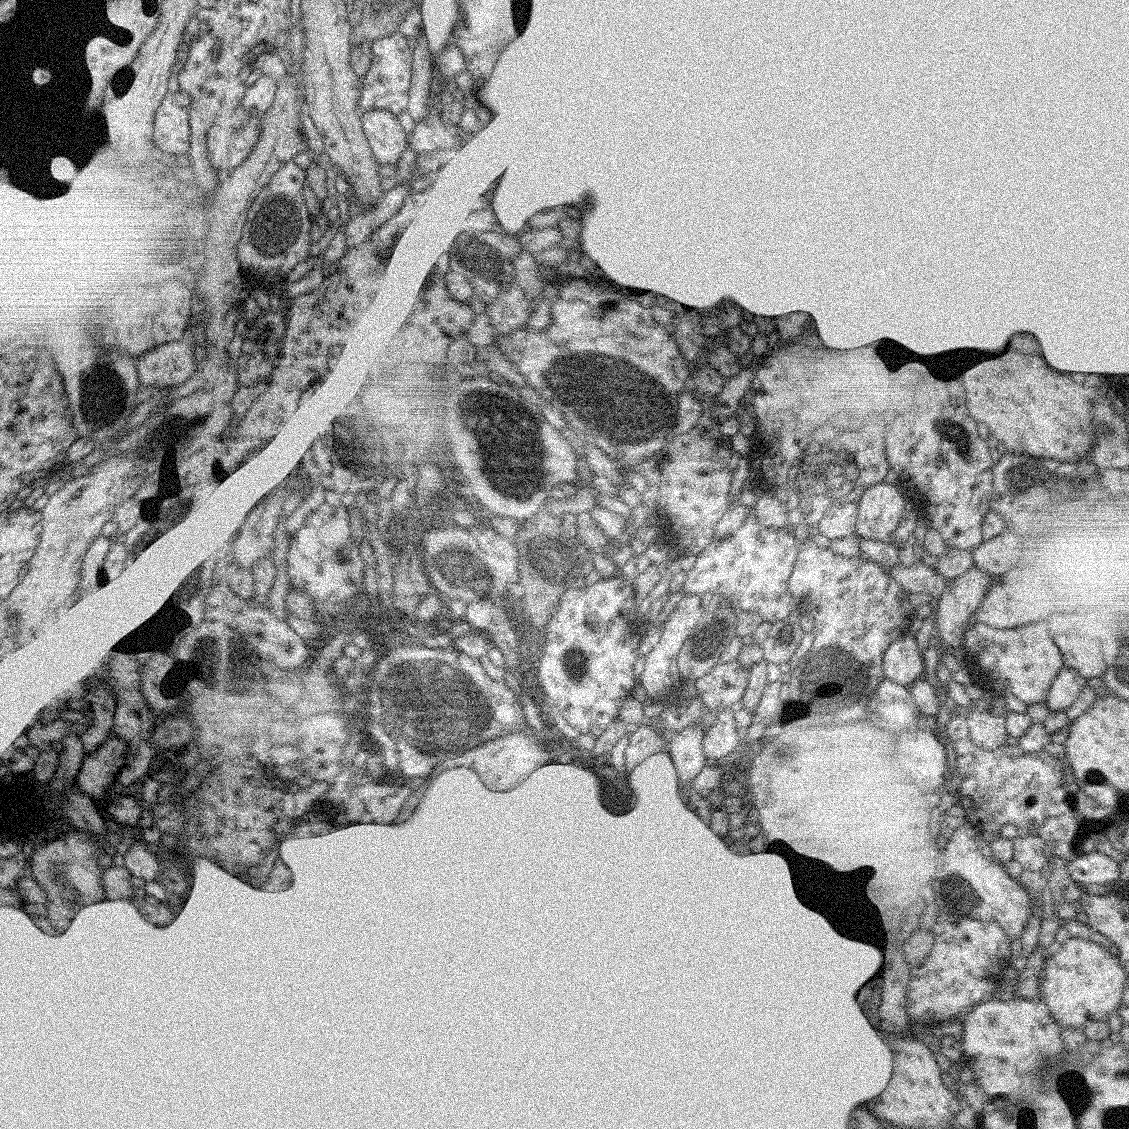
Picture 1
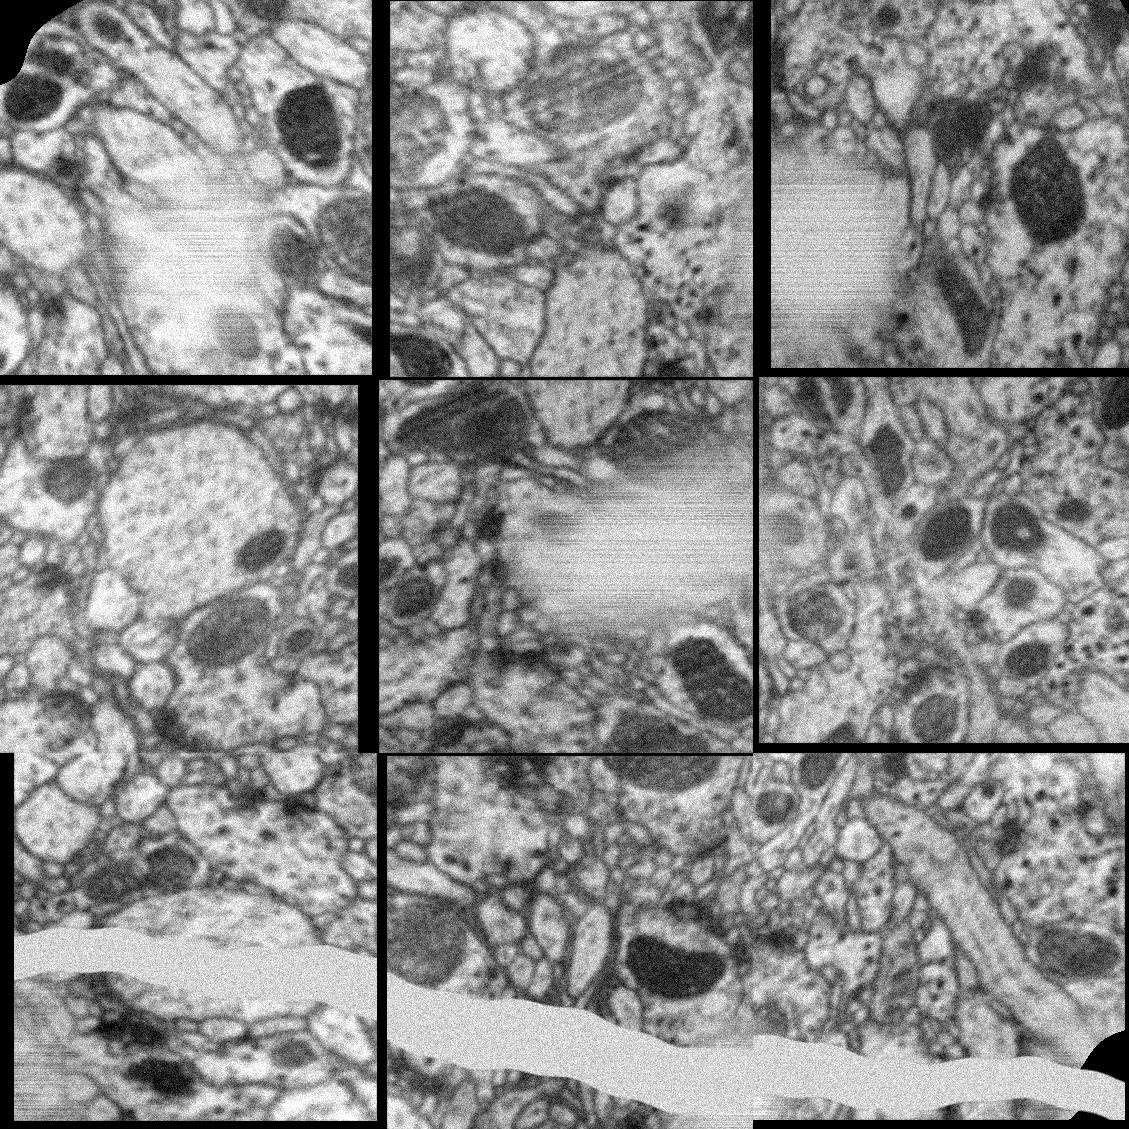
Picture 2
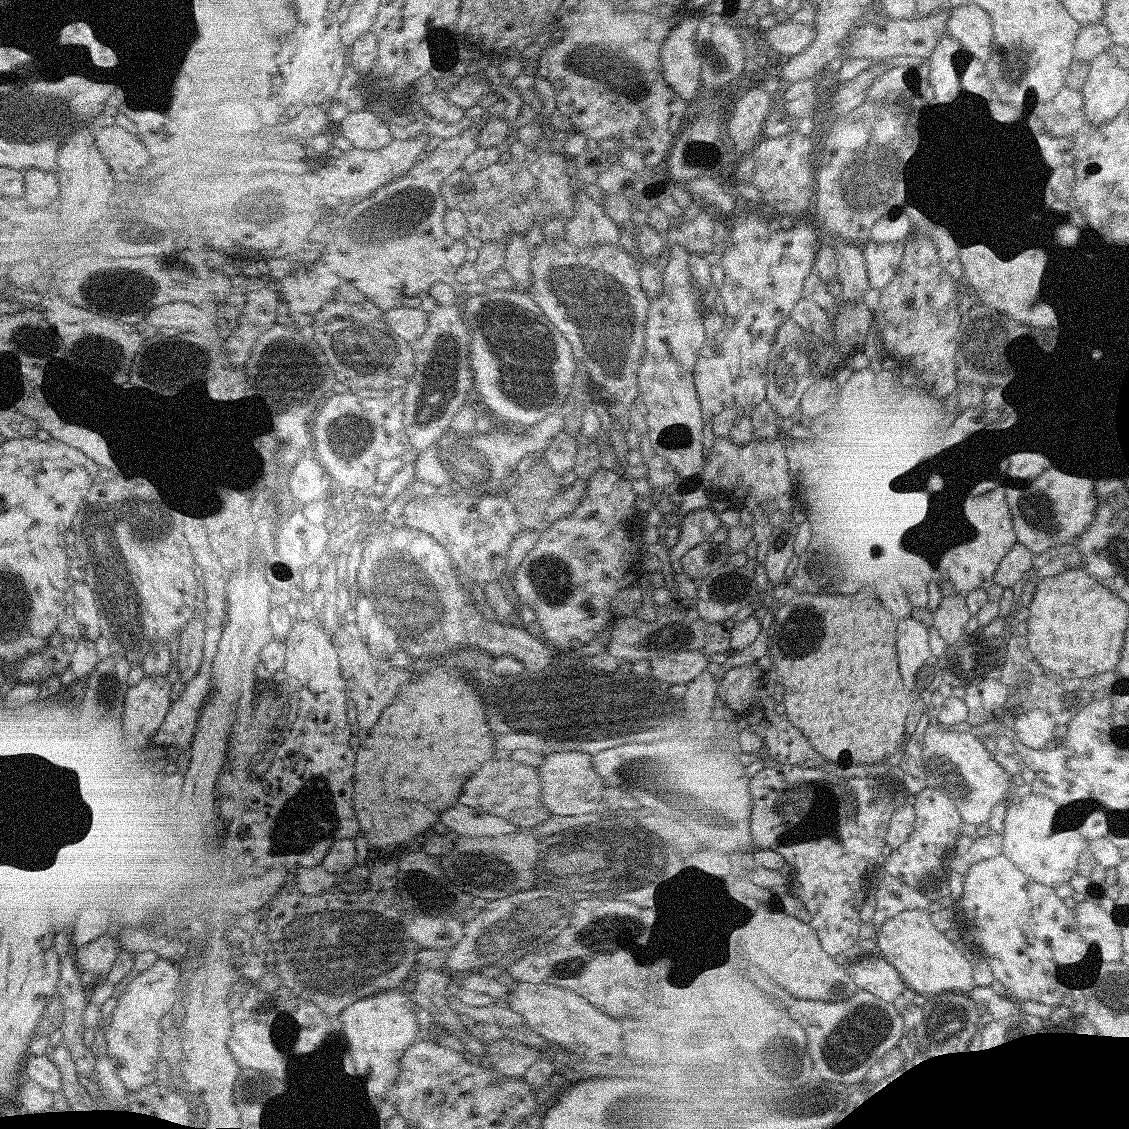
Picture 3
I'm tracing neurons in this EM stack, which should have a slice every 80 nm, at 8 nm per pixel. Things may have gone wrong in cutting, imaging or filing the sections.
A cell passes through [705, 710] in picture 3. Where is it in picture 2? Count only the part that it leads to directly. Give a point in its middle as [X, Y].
[393, 500]

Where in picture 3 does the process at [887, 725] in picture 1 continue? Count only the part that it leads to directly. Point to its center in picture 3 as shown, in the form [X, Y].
[888, 584]

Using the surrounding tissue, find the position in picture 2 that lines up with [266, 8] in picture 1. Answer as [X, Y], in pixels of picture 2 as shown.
[1019, 871]

